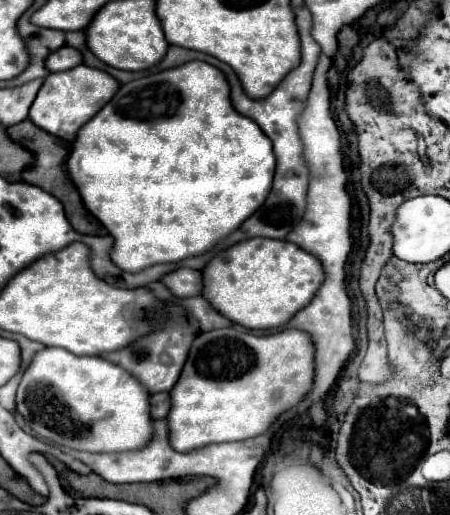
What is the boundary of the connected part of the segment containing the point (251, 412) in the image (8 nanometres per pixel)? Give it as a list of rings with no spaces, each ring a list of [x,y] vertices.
[[[214,329],[200,333],[188,353],[184,369],[170,391],[168,437],[174,451],[192,451],[210,443],[242,441],[264,433],[280,413],[294,407],[312,389],[312,339],[304,331],[284,329],[274,335],[250,335],[230,329]]]

